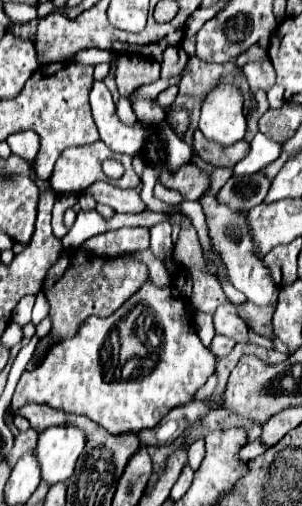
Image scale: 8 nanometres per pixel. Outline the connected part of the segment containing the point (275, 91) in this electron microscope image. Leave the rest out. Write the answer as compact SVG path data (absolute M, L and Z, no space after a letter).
M274 85L267 91L267 98L272 109L279 109L285 103L284 89L279 85Z

